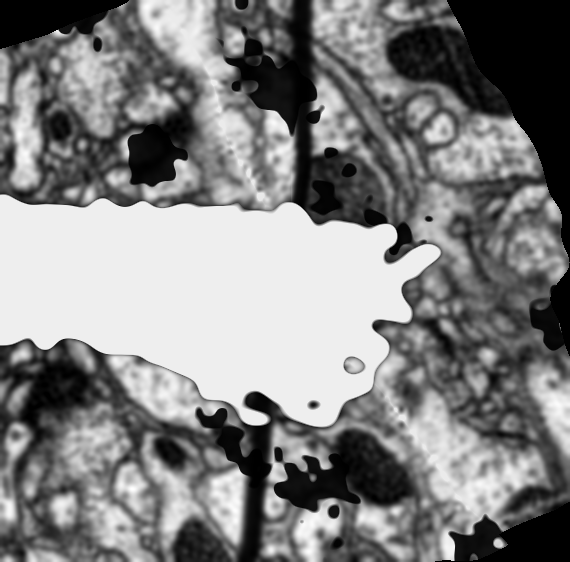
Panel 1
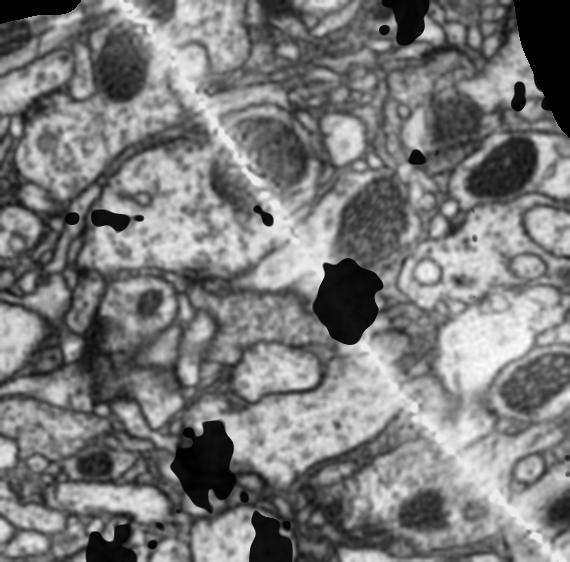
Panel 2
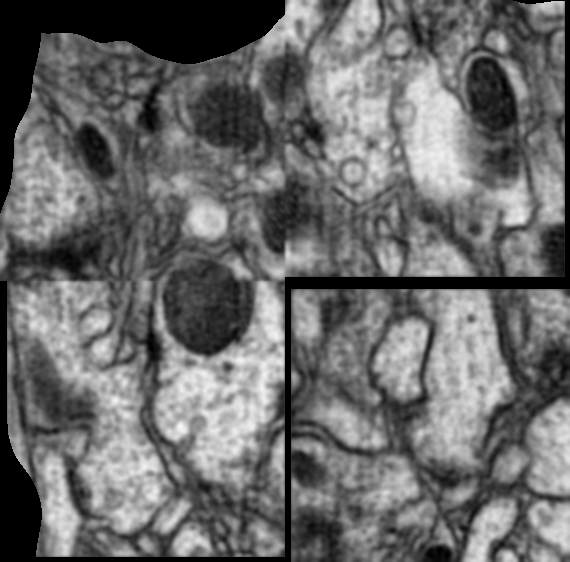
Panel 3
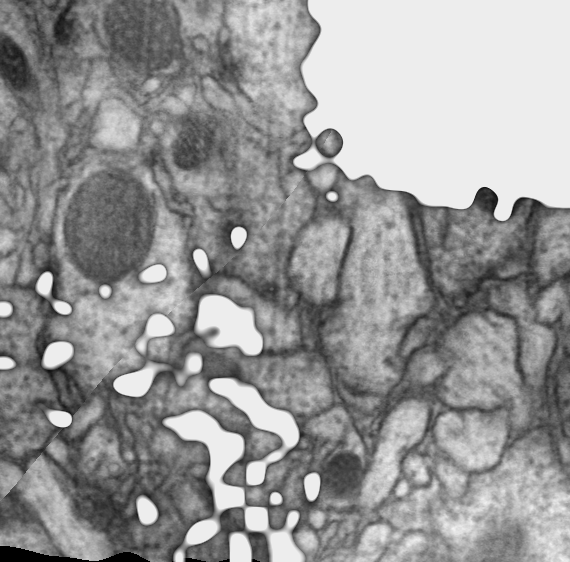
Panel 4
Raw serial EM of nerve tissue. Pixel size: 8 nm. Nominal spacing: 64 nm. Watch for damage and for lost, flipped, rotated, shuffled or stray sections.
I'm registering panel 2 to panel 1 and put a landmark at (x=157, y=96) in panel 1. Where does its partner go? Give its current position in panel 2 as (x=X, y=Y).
(x=76, y=373)

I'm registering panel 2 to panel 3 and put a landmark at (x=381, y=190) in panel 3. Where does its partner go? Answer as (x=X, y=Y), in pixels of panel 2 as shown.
(x=417, y=304)

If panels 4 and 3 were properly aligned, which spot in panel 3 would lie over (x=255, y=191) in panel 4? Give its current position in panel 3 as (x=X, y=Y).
(x=342, y=255)

